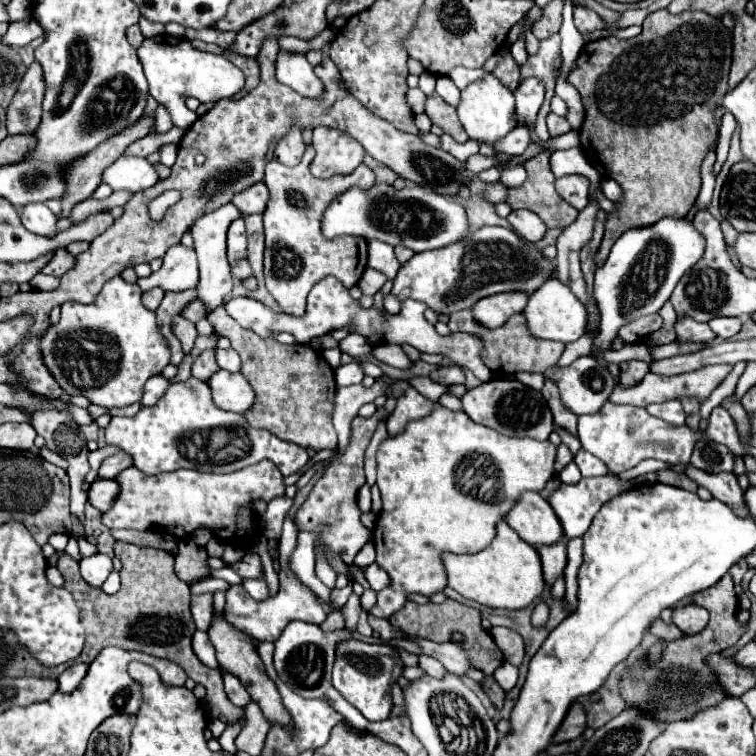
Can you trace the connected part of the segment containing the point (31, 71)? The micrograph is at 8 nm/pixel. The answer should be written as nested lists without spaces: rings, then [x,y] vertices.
[[[31,63],[27,69],[11,105],[7,107],[7,131],[9,135],[35,133],[41,117],[43,101],[43,71],[37,63]]]

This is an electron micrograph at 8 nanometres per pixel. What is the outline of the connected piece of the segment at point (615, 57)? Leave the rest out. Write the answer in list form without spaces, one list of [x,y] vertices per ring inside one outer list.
[[[667,9],[647,15],[643,21],[643,31],[637,37],[603,37],[589,41],[583,47],[577,69],[569,75],[569,81],[581,93],[585,107],[585,121],[579,129],[581,149],[587,161],[603,177],[615,179],[625,193],[625,199],[617,203],[617,213],[607,217],[605,237],[595,257],[597,265],[603,265],[611,245],[629,227],[651,225],[665,215],[681,217],[693,207],[701,189],[701,163],[719,139],[715,109],[721,107],[721,101],[727,93],[731,55],[733,33],[721,23],[719,17],[707,15],[703,11],[683,11],[673,15]]]

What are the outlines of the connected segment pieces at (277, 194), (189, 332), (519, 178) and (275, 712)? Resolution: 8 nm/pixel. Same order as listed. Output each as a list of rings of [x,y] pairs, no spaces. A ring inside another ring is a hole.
[[[307,145],[305,155],[303,155],[303,159],[297,167],[285,167],[277,159],[271,159],[265,165],[265,179],[263,179],[267,189],[269,189],[269,203],[267,203],[267,209],[263,213],[263,225],[265,225],[265,269],[263,269],[263,273],[265,273],[265,285],[267,285],[267,291],[279,303],[279,307],[285,313],[291,313],[291,315],[303,315],[307,293],[311,291],[311,287],[321,277],[335,275],[339,281],[343,281],[345,287],[353,287],[361,279],[363,269],[365,269],[365,261],[367,261],[365,245],[361,243],[361,251],[359,251],[359,243],[357,243],[355,237],[337,237],[337,239],[327,241],[319,233],[319,217],[321,217],[323,209],[327,207],[327,203],[331,201],[331,197],[339,195],[343,189],[349,189],[351,185],[359,185],[363,189],[371,187],[375,183],[375,173],[365,163],[361,163],[353,173],[333,175],[331,179],[317,179],[309,171],[309,163],[313,161],[313,157],[315,157],[315,149],[313,149],[313,145]]]
[[[175,317],[173,319],[173,329],[175,329],[175,335],[179,337],[181,345],[183,345],[183,353],[189,355],[191,349],[193,349],[193,343],[195,343],[195,337],[197,337],[197,331],[195,331],[195,325],[183,317]]]
[[[503,165],[503,173],[501,173],[501,183],[505,185],[505,187],[519,187],[519,185],[523,185],[525,183],[525,179],[527,179],[527,171],[525,171],[525,167],[523,165],[517,165],[517,167],[507,167],[507,165]]]
[[[215,613],[215,615],[213,615],[213,621],[211,621],[211,627],[209,627],[207,635],[209,635],[209,639],[211,639],[211,643],[213,643],[215,651],[217,651],[217,661],[219,661],[219,665],[221,665],[227,673],[235,675],[235,677],[243,683],[243,687],[249,691],[251,699],[261,707],[263,715],[265,715],[271,723],[291,725],[291,717],[289,717],[289,713],[287,713],[287,711],[283,709],[283,705],[281,705],[281,697],[279,697],[279,691],[275,689],[275,683],[267,677],[267,673],[265,673],[265,669],[263,669],[263,661],[261,661],[261,657],[259,657],[259,653],[257,653],[257,649],[255,649],[253,639],[251,639],[247,633],[239,631],[237,627],[233,627],[233,625],[225,619],[223,613]]]

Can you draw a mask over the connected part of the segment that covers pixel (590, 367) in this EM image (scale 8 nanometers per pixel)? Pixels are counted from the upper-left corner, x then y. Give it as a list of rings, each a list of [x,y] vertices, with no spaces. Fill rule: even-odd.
[[[591,355],[589,357],[579,357],[575,363],[571,363],[569,367],[563,367],[563,369],[549,369],[547,377],[551,377],[557,383],[559,391],[561,391],[561,401],[575,415],[597,413],[603,407],[603,403],[609,401],[609,397],[611,397],[611,393],[617,385],[613,375],[609,373],[607,365],[603,361],[597,361]]]

